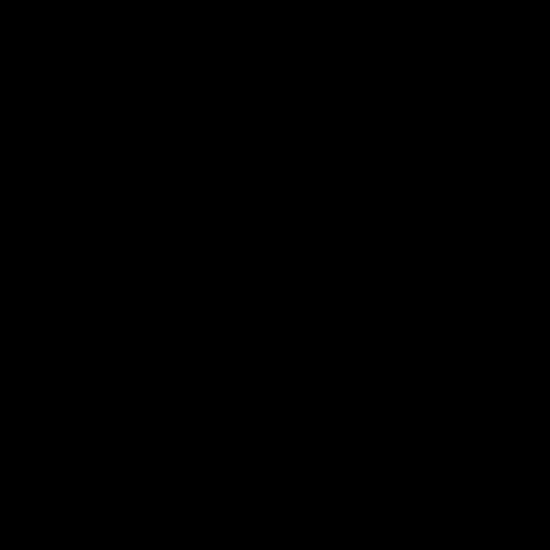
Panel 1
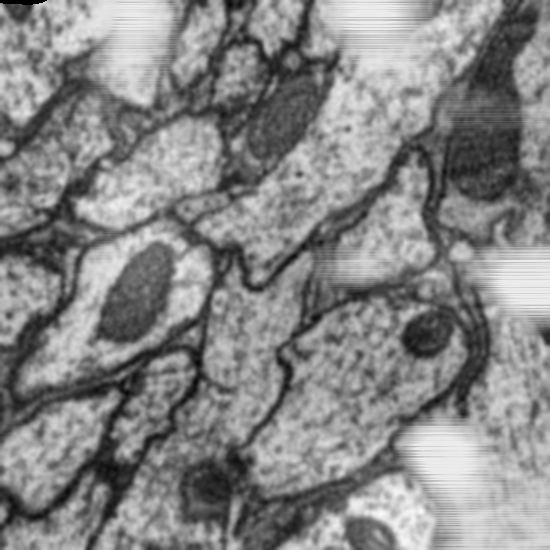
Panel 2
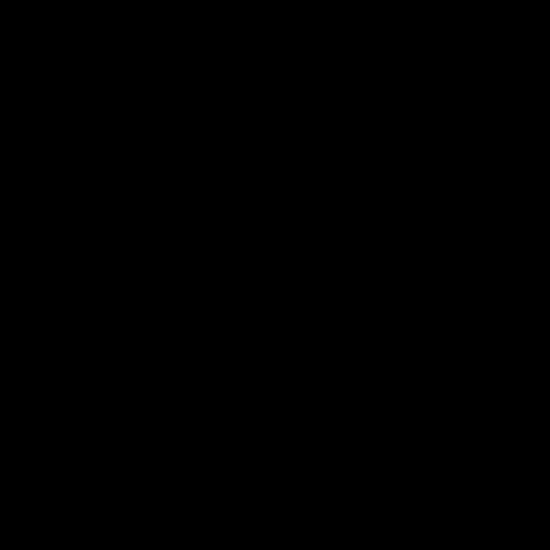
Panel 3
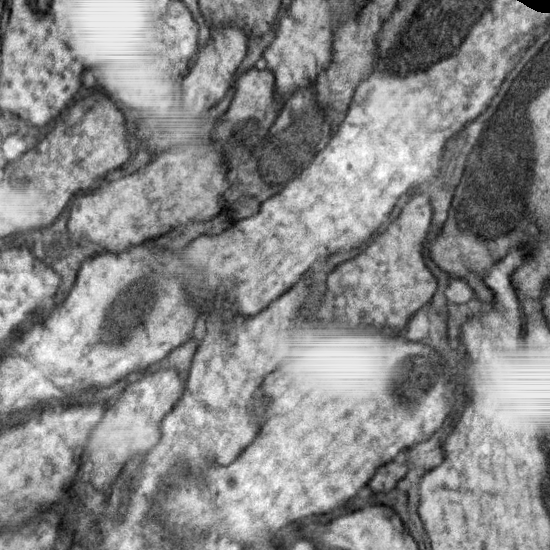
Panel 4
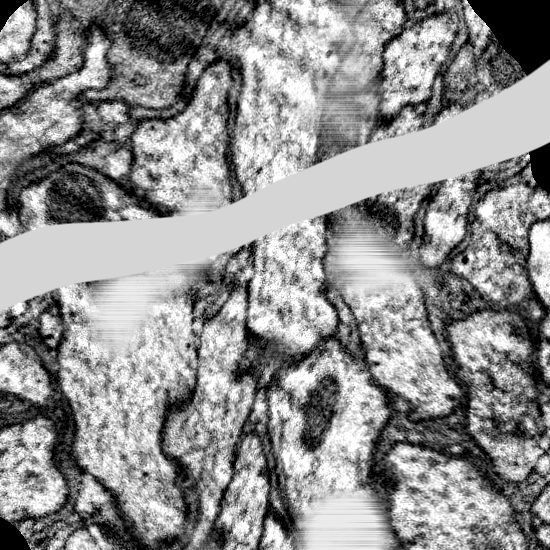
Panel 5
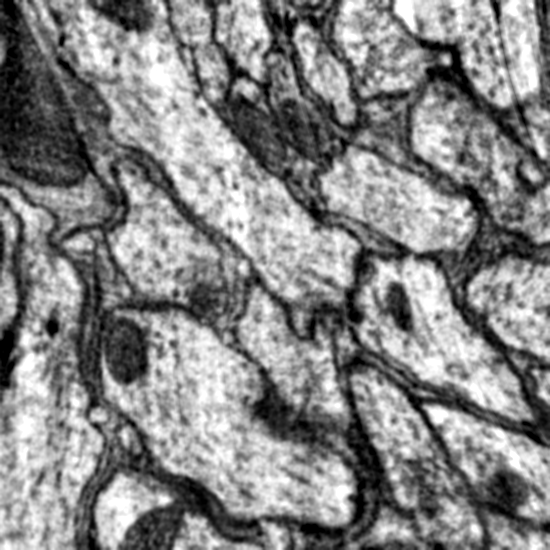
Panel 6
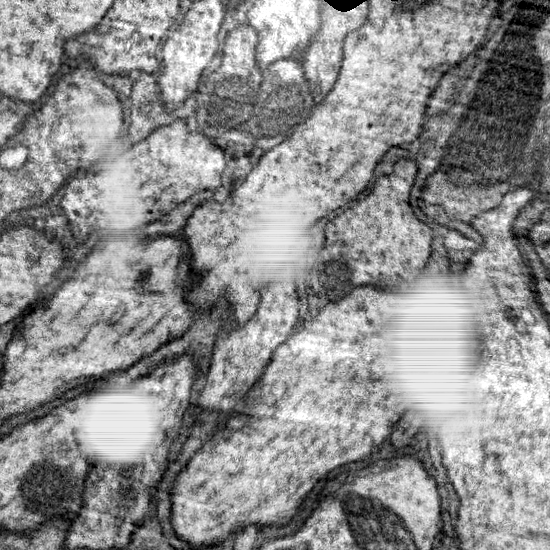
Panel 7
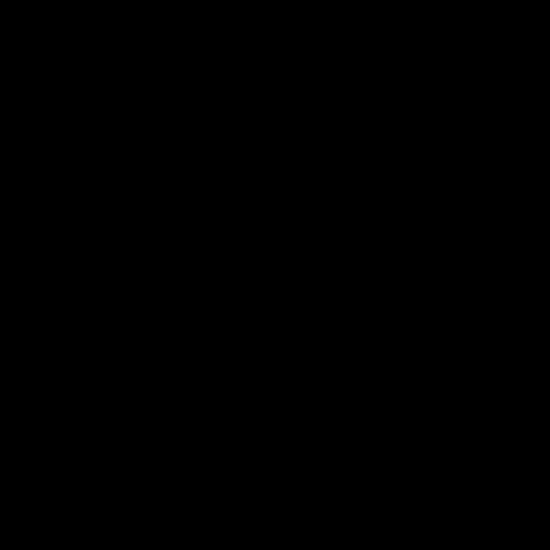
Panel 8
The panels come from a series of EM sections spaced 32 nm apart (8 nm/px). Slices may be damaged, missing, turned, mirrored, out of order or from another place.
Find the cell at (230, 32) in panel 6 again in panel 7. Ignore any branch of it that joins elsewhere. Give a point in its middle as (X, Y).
(284, 15)

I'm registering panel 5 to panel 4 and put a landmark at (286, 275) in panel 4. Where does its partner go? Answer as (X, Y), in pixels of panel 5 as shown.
(261, 276)

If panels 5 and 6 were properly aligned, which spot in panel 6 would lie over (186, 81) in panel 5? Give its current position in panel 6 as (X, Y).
(105, 186)

